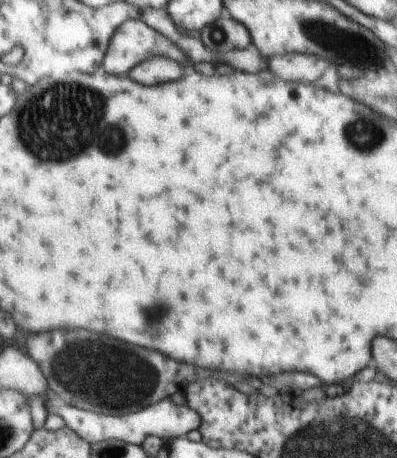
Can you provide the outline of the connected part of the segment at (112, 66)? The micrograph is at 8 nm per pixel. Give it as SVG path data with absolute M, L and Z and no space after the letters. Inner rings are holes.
M138 18L126 19L112 34L112 38L108 43L103 58L103 67L107 73L124 76L142 61L154 58L158 55L164 55L181 63L189 62L189 59L179 49L178 45L174 45L163 35L160 35L157 30L150 28L145 22Z

